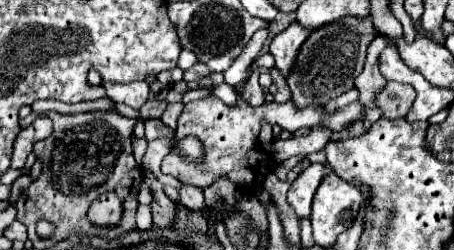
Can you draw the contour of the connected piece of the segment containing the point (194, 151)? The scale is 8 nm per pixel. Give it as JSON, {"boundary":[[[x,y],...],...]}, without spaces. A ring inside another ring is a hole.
{"boundary":[[[184,138],[180,144],[176,144],[176,140],[174,140],[174,148],[172,148],[172,150],[182,152],[182,156],[192,162],[192,160],[198,160],[198,158],[200,158],[200,154],[202,154],[202,144],[200,144],[196,138]]]}

